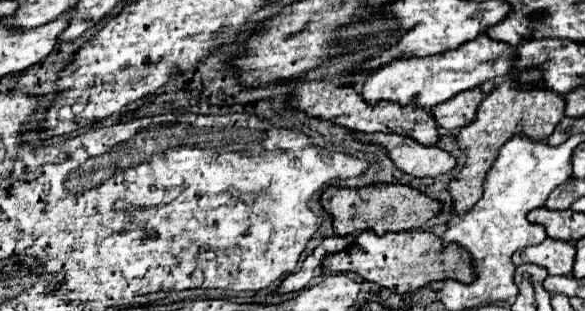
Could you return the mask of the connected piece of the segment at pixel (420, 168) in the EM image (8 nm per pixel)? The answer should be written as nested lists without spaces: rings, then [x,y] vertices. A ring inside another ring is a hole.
[[[359,134],[363,142],[375,142],[387,148],[395,166],[417,178],[437,178],[457,166],[457,158],[437,146],[423,146],[399,134]]]

